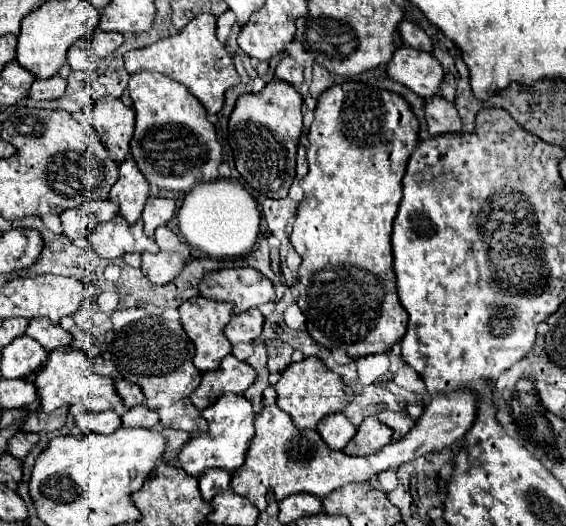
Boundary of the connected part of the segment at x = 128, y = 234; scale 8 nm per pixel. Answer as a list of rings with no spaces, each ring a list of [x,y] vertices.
[[[120,214],[108,222],[100,222],[88,238],[94,252],[106,260],[114,260],[126,252],[142,254],[158,250],[156,242],[142,232],[140,220],[130,226]]]

